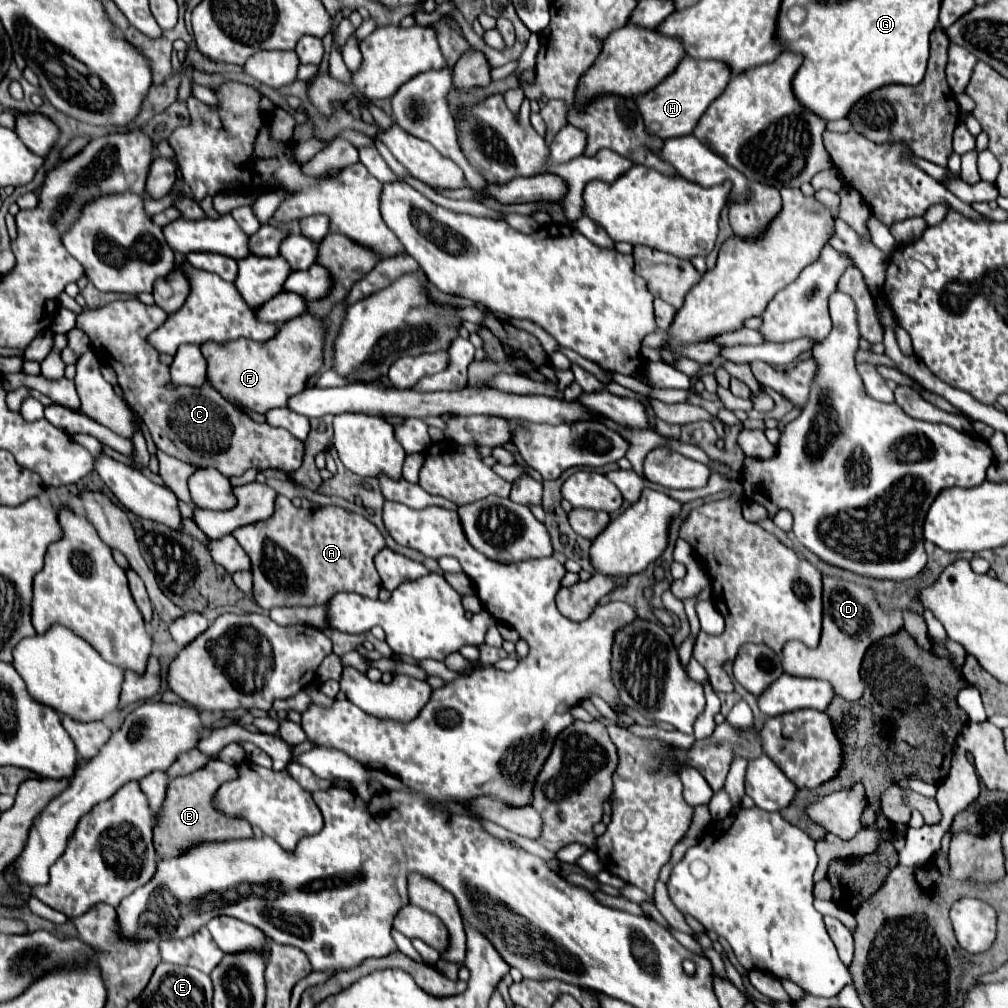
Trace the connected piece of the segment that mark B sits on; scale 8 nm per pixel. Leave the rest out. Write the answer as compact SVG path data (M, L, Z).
M220 759L208 761L198 771L176 777L170 781L164 805L158 815L154 815L154 847L158 861L180 857L192 847L200 843L216 843L216 841L232 841L232 839L252 839L252 827L244 819L226 819L216 815L212 807L212 797L218 787L236 775L234 765L228 765Z

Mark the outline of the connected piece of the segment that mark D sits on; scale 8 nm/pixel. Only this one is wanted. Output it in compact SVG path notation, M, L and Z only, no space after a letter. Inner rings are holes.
M824 577L824 627L822 639L816 649L806 647L804 643L790 641L782 649L782 667L788 675L802 675L810 679L828 681L834 689L836 697L846 701L856 701L864 693L864 685L860 681L860 663L866 649L880 637L892 635L902 629L902 613L882 611L872 601L872 591L858 587L854 583Z

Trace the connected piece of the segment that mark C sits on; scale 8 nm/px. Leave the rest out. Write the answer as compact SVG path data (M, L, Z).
M128 299L106 303L94 311L86 309L76 319L76 327L86 331L92 339L92 349L100 363L116 371L126 401L148 427L156 447L186 463L220 469L226 477L242 475L248 469L296 471L302 465L304 443L290 435L290 431L252 421L226 403L208 383L198 391L188 387L178 387L178 391L166 389L170 379L168 367L158 361L158 351L146 343L148 335L158 329L166 317L168 315L156 305L148 307L138 299Z

